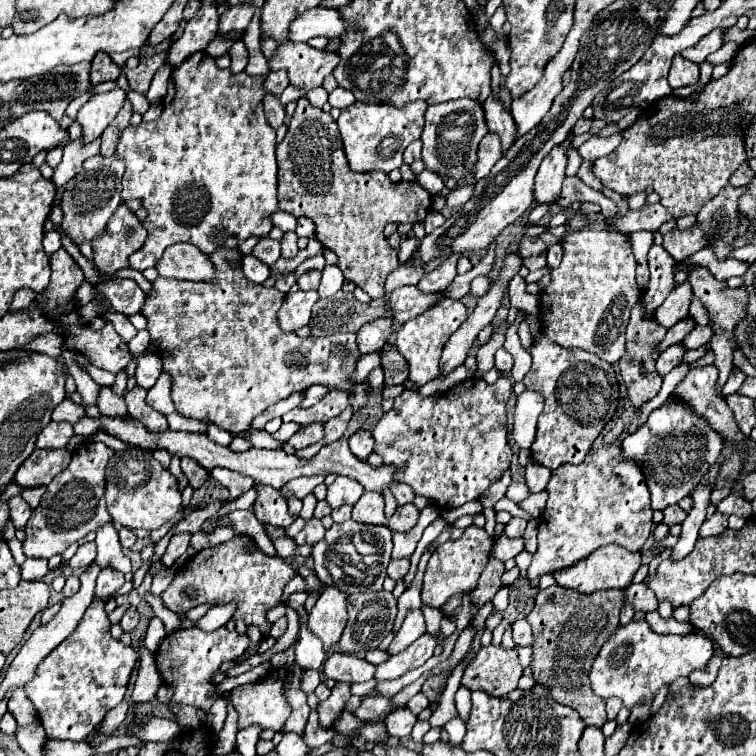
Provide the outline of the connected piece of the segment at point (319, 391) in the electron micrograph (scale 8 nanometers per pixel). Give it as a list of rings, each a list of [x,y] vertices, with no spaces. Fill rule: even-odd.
[[[311,385],[311,387],[309,387],[309,393],[305,395],[305,399],[303,399],[303,403],[301,403],[301,407],[317,403],[317,401],[327,393],[327,389],[329,389],[329,387],[325,387],[325,385]]]

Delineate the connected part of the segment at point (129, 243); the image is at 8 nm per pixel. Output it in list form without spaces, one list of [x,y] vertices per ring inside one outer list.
[[[121,203],[119,209],[111,215],[107,229],[109,229],[109,233],[105,231],[105,235],[95,239],[91,245],[95,251],[95,267],[105,275],[115,275],[119,269],[129,267],[129,255],[143,247],[143,243],[147,239],[147,231],[143,229],[143,223],[137,219],[137,215],[125,203]]]

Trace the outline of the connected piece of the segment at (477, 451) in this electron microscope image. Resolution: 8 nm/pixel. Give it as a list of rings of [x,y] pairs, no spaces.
[[[479,377],[465,379],[441,395],[439,401],[421,397],[419,393],[407,389],[395,397],[395,405],[387,411],[377,427],[373,429],[375,453],[383,457],[383,463],[393,463],[397,467],[397,479],[413,487],[417,495],[433,499],[439,509],[455,509],[467,501],[479,499],[491,483],[503,477],[511,463],[511,447],[507,443],[507,415],[505,403],[511,393],[509,377],[501,377],[497,383],[489,385]]]

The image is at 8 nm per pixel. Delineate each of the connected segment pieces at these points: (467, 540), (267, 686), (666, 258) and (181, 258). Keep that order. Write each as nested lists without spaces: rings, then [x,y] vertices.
[[[472,524],[465,529],[459,539],[449,539],[439,549],[435,549],[427,563],[423,579],[423,593],[421,593],[423,603],[431,607],[441,607],[451,595],[475,589],[479,573],[483,573],[483,569],[487,567],[487,557],[489,557],[487,549],[491,549],[491,543],[493,537],[483,527],[478,528]]]
[[[273,669],[273,671],[277,671],[277,673],[269,673],[261,681],[237,687],[233,691],[233,705],[235,705],[235,711],[239,713],[239,729],[259,725],[263,729],[273,729],[275,733],[283,731],[283,725],[287,721],[287,713],[291,713],[291,709],[283,697],[283,677],[279,673],[285,669]]]
[[[653,245],[649,249],[651,281],[649,281],[649,287],[643,295],[645,313],[649,317],[665,301],[667,293],[671,293],[671,289],[677,285],[675,283],[675,269],[677,269],[677,261],[661,245]]]
[[[179,243],[165,249],[163,257],[155,265],[161,277],[171,279],[189,279],[189,281],[213,281],[215,265],[211,259],[195,245]]]

